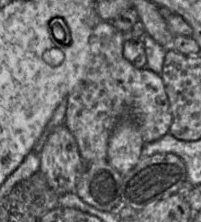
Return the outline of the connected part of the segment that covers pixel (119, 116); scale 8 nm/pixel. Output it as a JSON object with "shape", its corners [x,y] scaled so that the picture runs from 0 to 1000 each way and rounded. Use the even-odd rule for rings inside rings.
{"shape":[[[498,95],[448,162],[448,279],[333,432],[333,495],[318,563],[373,617],[418,730],[537,721],[537,644],[577,563],[617,532],[652,532],[726,644],[776,635],[831,604],[856,554],[841,446],[801,338],[736,306],[677,306],[612,248],[612,158],[552,99]]]}

